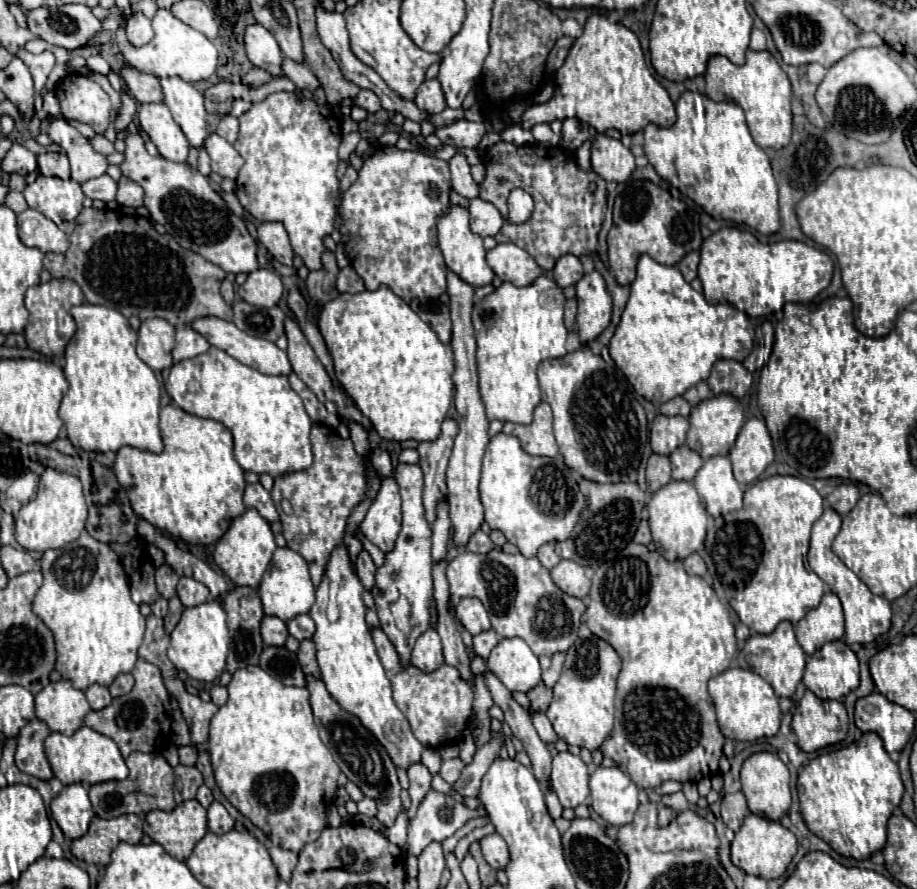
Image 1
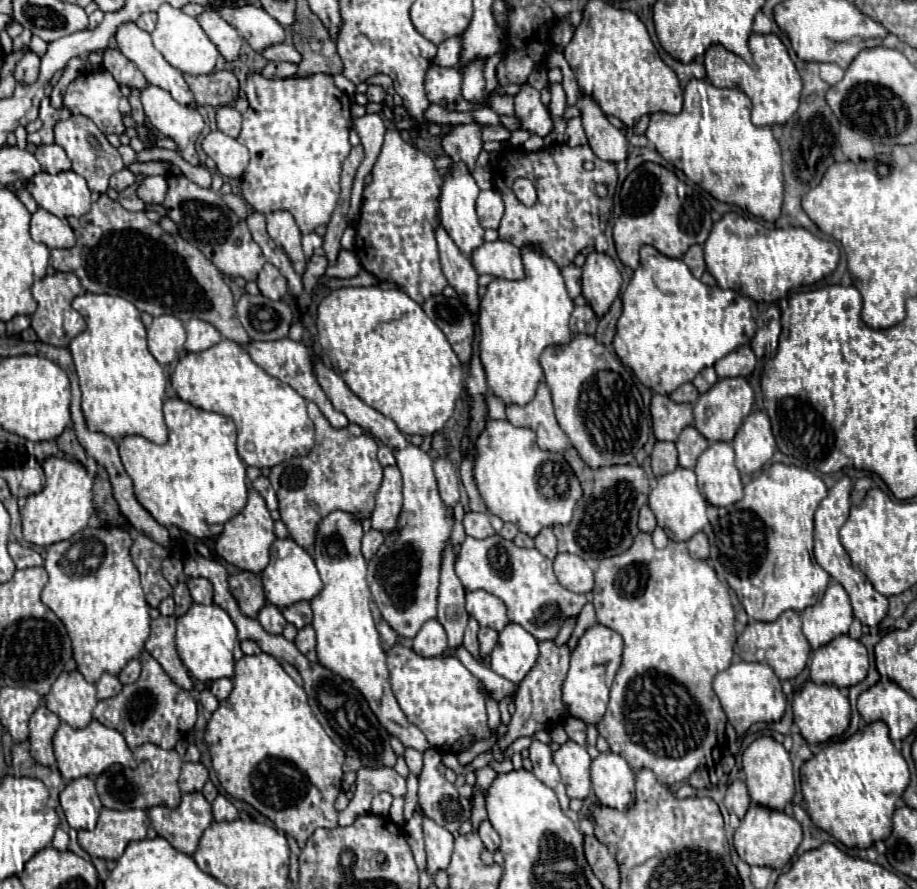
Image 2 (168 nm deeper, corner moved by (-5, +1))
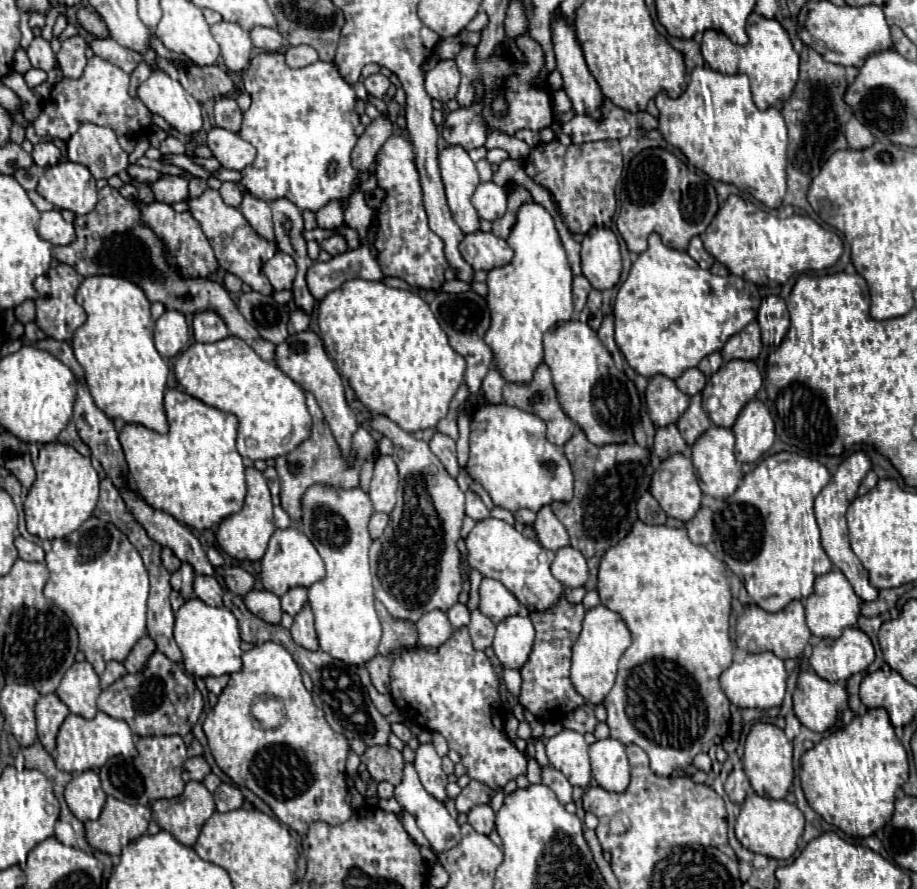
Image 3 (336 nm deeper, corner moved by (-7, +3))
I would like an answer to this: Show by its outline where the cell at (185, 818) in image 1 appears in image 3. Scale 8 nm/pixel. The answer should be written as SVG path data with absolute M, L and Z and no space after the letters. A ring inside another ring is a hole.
M189 781L185 785L185 791L179 797L175 797L175 799L159 799L159 801L155 801L151 805L151 811L153 811L155 823L163 831L171 833L179 843L183 843L187 847L193 847L197 837L199 837L199 833L201 833L201 829L203 829L203 825L205 825L205 821L213 815L215 803L213 803L213 795L205 789L203 783Z

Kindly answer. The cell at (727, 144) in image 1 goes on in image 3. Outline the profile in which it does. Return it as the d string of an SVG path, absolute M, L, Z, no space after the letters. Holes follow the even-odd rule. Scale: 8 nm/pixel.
M697 67L691 73L685 93L677 99L669 99L665 93L655 97L659 109L659 127L657 131L663 139L679 147L687 161L707 173L711 179L731 183L737 189L749 191L757 201L765 203L769 209L777 209L785 197L785 167L787 167L787 127L779 109L771 107L759 111L751 99L747 75L723 75L711 71L709 67Z

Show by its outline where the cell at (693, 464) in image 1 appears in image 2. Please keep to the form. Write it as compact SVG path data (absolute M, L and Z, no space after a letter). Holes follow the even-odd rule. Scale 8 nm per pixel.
M687 425L679 439L675 441L677 451L679 451L679 465L693 469L697 463L697 457L709 447L709 441L695 429L695 425Z

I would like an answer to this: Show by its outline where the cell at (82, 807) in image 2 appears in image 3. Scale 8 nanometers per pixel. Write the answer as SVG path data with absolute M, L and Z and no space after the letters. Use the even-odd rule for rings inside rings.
M97 771L75 775L65 787L65 801L79 821L95 821L105 805L105 793Z

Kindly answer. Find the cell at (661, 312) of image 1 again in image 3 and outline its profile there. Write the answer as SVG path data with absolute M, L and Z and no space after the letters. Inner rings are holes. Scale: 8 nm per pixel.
M653 233L647 251L637 257L617 293L613 307L615 343L639 375L659 373L677 379L687 369L697 367L703 357L721 351L731 335L755 321L759 303L761 297L753 283L735 275L711 275L685 251L663 245Z

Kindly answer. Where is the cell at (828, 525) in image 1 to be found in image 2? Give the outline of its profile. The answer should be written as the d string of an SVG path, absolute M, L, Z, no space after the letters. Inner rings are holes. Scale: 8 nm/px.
M843 475L827 493L827 497L819 503L817 511L815 511L815 559L817 563L831 575L831 579L839 581L845 591L851 597L851 605L855 611L855 617L869 627L875 627L887 613L887 597L883 597L881 593L877 593L871 583L865 579L865 575L859 571L857 565L853 565L853 561L849 559L847 551L843 549L841 541L839 541L839 529L843 527L845 519L849 517L849 509L851 509L851 489L853 489L853 479L849 475Z

